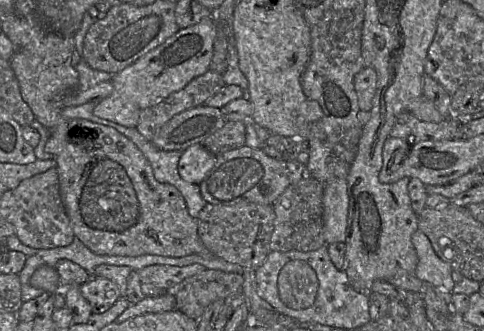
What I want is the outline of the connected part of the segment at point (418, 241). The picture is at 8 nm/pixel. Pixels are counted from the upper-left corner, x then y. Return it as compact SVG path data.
M418 229L412 235L412 243L418 257L415 276L425 284L452 292L454 288L453 268L436 254L427 235Z

